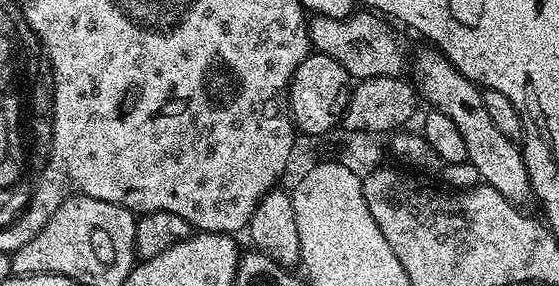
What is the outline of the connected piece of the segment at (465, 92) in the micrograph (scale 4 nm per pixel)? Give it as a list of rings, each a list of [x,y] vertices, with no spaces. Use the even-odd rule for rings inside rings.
[[[423,46],[416,54],[415,60],[410,61],[409,72],[418,95],[424,101],[431,103],[434,111],[445,114],[461,130],[461,139],[465,142],[467,164],[475,167],[475,172],[482,183],[493,186],[506,200],[516,206],[523,206],[528,199],[532,199],[531,179],[523,161],[520,145],[516,141],[505,138],[497,126],[489,119],[485,111],[483,92],[478,84],[465,79],[455,67],[447,61],[442,52],[431,46]],[[415,75],[415,76],[414,76]],[[427,99],[427,100],[426,100]]]

